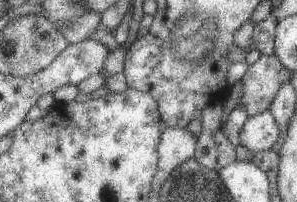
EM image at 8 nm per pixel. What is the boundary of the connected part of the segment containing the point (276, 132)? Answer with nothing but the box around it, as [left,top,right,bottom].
[240,110,280,153]

